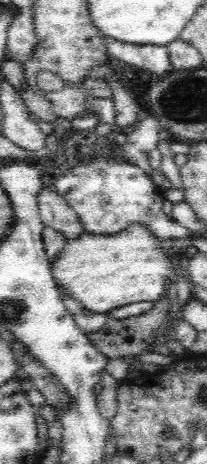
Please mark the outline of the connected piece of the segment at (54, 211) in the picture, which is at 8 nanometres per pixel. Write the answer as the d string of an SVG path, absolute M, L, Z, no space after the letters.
M54 186L39 191L37 205L44 226L58 231L64 237L64 241L76 240L85 232L74 209L56 193Z

